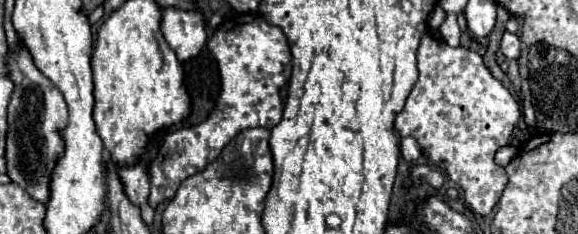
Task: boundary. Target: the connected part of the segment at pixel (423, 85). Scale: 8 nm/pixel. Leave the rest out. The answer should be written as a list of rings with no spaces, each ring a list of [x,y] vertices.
[[[425,30],[421,38],[417,60],[419,60],[419,80],[409,92],[405,108],[395,118],[395,130],[399,132],[399,136],[415,138],[423,156],[431,164],[441,168],[457,184],[465,198],[465,208],[469,208],[475,214],[489,216],[493,208],[499,204],[503,190],[507,188],[505,166],[499,166],[495,162],[495,154],[499,148],[509,144],[509,138],[517,122],[521,120],[519,102],[497,78],[491,76],[479,52],[461,46],[451,48],[447,42],[435,38],[429,30]]]

